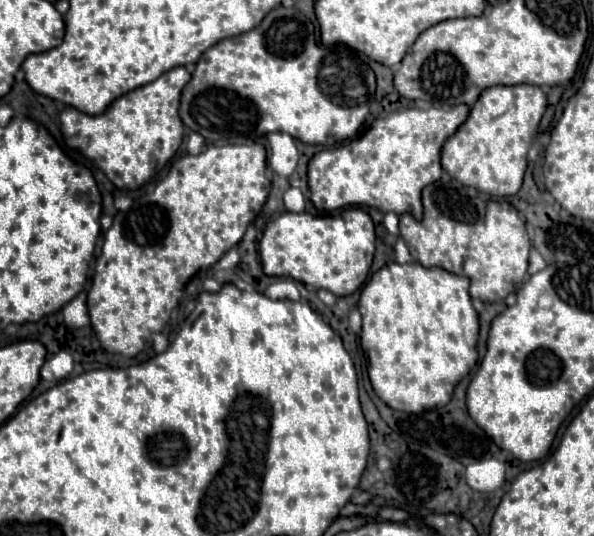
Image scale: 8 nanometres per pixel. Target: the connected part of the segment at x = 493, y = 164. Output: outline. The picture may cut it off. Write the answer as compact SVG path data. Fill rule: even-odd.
M536 85L486 87L478 101L470 107L468 123L464 121L458 131L446 139L440 153L442 167L450 173L450 177L482 193L498 197L516 195L522 187L530 143L544 111L546 95Z

